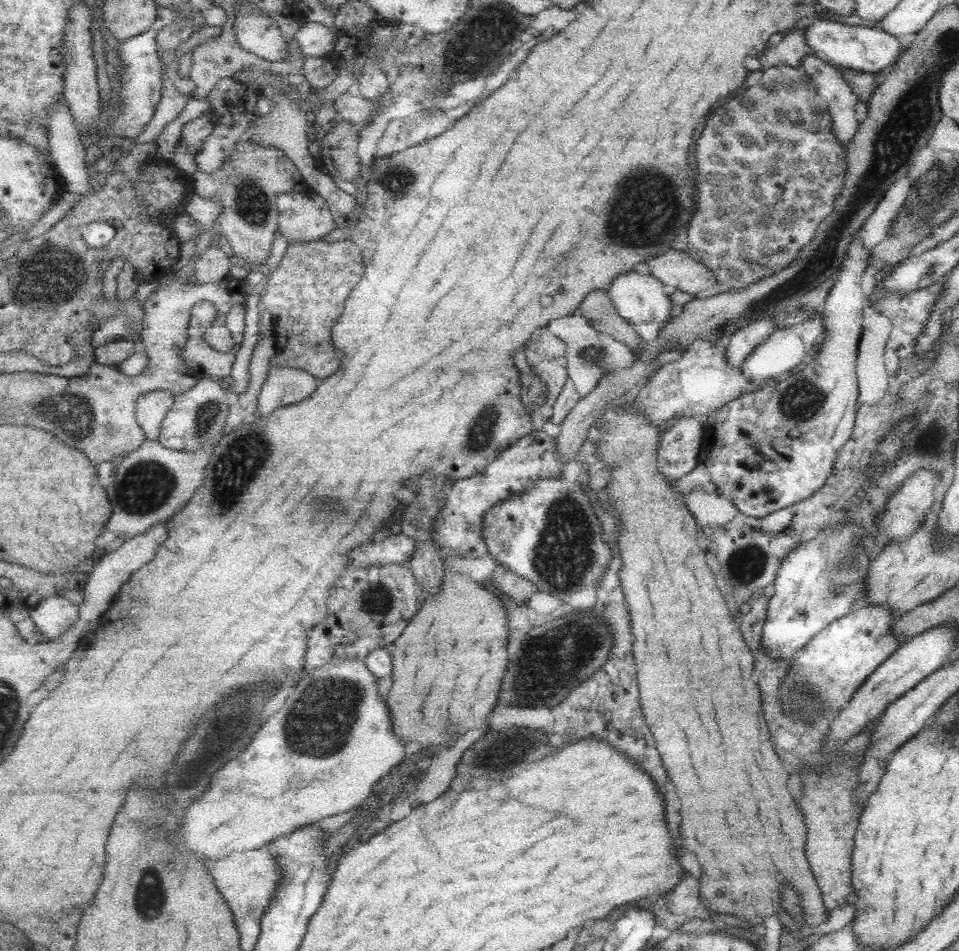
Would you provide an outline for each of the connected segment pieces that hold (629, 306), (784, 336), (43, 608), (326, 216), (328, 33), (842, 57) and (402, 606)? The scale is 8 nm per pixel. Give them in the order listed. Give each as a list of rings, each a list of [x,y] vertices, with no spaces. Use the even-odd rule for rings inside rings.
[[[631,271],[616,276],[607,291],[618,313],[634,324],[659,322],[662,329],[679,311],[679,309],[675,308],[671,297],[665,294],[665,283],[651,274],[638,274]]]
[[[820,313],[809,317],[804,322],[789,327],[776,328],[761,344],[753,348],[740,364],[739,369],[749,384],[760,387],[766,382],[784,377],[801,361],[805,361],[805,358],[815,354],[816,340],[821,337],[823,330]]]
[[[57,595],[36,600],[29,614],[42,636],[55,640],[77,624],[80,606]]]
[[[303,179],[299,188],[292,193],[277,194],[277,204],[280,211],[278,233],[286,237],[289,245],[323,238],[338,227],[327,202]]]
[[[306,21],[296,34],[299,48],[303,50],[306,57],[325,57],[333,53],[339,41],[335,32],[327,28],[326,25]]]
[[[809,18],[802,22],[804,27],[803,38],[813,51],[823,53],[827,63],[853,70],[874,73],[881,72],[882,68],[889,66],[895,57],[901,56],[906,45],[901,45],[898,38],[883,32],[877,27],[864,27],[861,25],[847,25],[831,21],[830,19]]]
[[[409,564],[349,566],[346,568],[345,575],[331,587],[327,618],[320,622],[309,635],[306,654],[308,666],[315,670],[329,664],[343,664],[344,660],[351,658],[366,660],[368,655],[378,648],[393,648],[394,642],[404,633],[407,625],[420,611],[424,600],[426,600],[426,594]]]

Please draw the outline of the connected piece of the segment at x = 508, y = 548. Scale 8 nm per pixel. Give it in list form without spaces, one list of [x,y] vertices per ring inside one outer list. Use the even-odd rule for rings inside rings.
[[[561,477],[539,479],[523,494],[498,502],[484,514],[483,536],[489,552],[498,564],[504,564],[519,576],[530,580],[538,590],[544,590],[566,601],[573,592],[588,586],[598,586],[611,564],[611,546],[603,540],[603,526],[594,509],[589,492],[577,481],[568,482]]]

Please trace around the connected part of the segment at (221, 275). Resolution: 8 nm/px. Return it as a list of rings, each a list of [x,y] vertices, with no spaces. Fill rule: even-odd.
[[[211,242],[209,247],[199,254],[194,263],[195,278],[198,284],[207,284],[207,282],[221,282],[229,278],[231,270],[229,256]]]

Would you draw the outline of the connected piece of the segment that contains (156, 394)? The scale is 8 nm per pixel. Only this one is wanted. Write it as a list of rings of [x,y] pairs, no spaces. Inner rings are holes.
[[[151,391],[137,400],[139,425],[149,440],[159,440],[163,422],[175,403],[175,395],[166,391]]]

